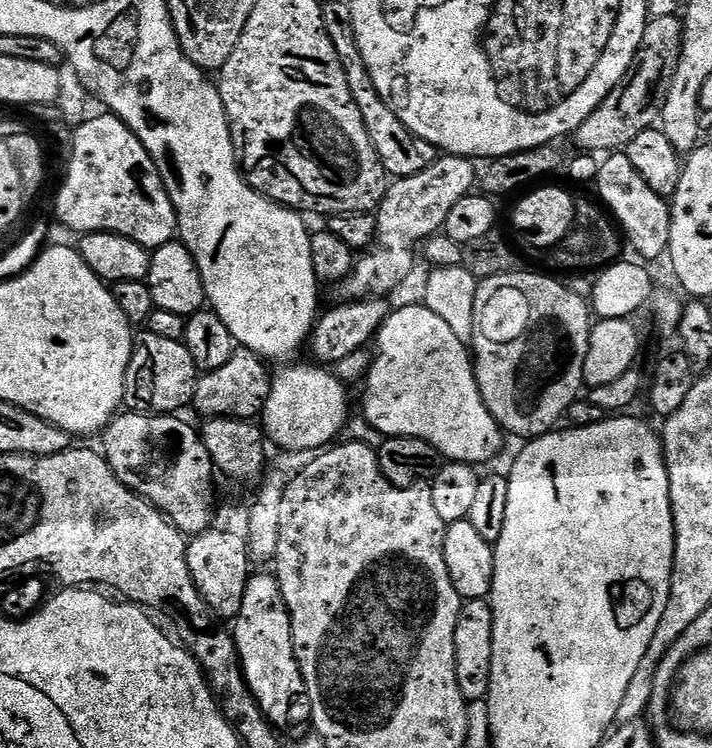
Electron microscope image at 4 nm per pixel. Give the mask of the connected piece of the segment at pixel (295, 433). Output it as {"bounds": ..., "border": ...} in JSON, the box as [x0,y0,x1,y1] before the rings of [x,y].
{"bounds":[262,362,350,454],"border":[[[316,362],[307,363],[275,369],[272,389],[264,400],[262,431],[271,443],[273,440],[288,452],[312,454],[327,449],[337,439],[335,436],[345,431],[350,420],[349,389],[332,370]]]}

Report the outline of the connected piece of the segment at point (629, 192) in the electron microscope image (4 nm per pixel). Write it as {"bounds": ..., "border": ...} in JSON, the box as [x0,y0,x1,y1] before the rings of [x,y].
{"bounds":[594,150,672,261],"border":[[[617,150],[603,157],[594,181],[594,188],[600,191],[599,199],[603,201],[607,211],[614,217],[615,223],[622,229],[627,243],[629,240],[633,250],[641,256],[636,255],[641,261],[656,260],[667,253],[672,221],[669,201],[654,194],[654,190],[646,186],[642,174],[634,170],[630,158],[623,151]]]}

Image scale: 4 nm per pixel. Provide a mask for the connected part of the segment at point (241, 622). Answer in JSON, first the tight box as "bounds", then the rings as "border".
{"bounds":[234,570,312,730],"border":[[[260,570],[257,576],[255,573],[248,577],[242,610],[234,621],[234,635],[244,677],[262,714],[277,729],[285,730],[295,724],[307,725],[312,719],[312,703],[298,666],[292,623],[280,583],[271,571],[264,571],[268,570]]]}

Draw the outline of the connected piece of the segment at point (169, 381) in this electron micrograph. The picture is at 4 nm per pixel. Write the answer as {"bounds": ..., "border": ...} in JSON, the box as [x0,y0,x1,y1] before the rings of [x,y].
{"bounds":[124,330,198,414],"border":[[[144,330],[132,341],[130,366],[124,383],[125,409],[141,414],[176,414],[196,399],[198,369],[190,350],[179,340],[158,338],[158,334]]]}

